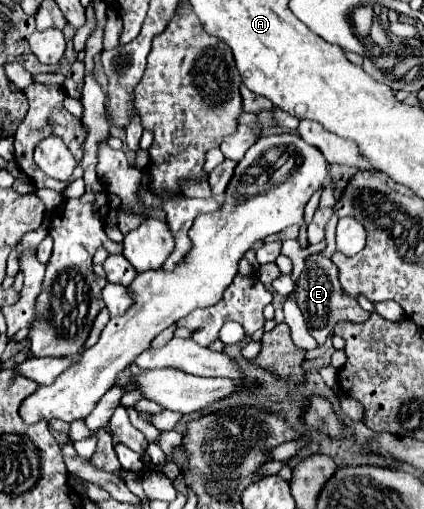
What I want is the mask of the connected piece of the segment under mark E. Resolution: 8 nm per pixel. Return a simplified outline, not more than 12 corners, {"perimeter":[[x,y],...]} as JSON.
{"perimeter":[[321,253],[305,259],[295,297],[311,335],[325,343],[339,321],[369,313],[339,285]]}

